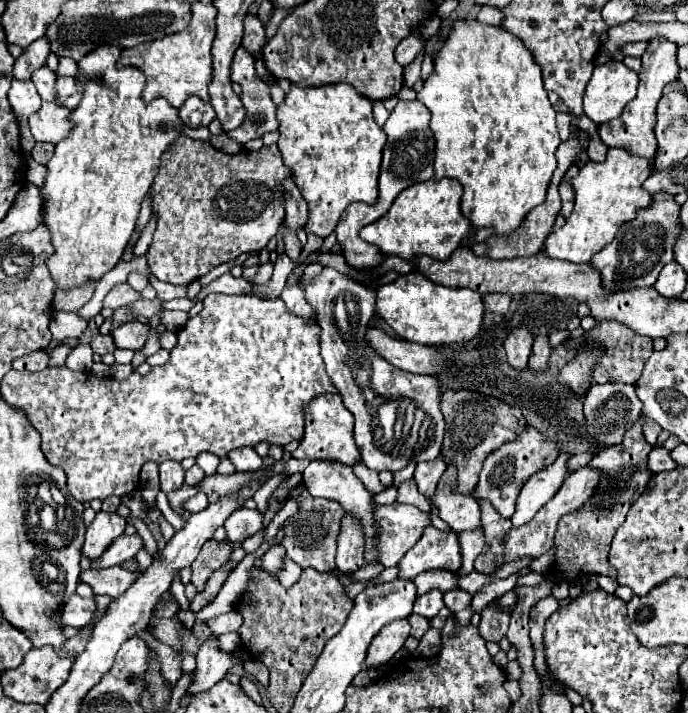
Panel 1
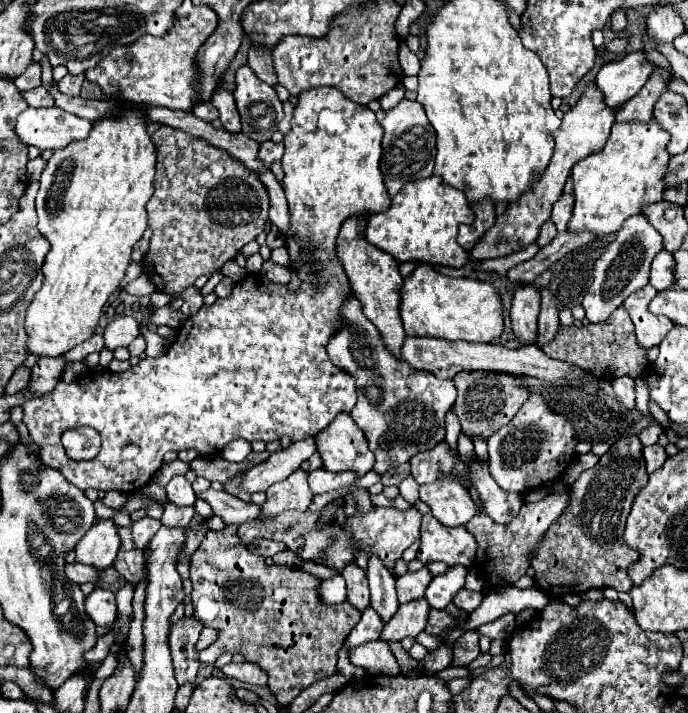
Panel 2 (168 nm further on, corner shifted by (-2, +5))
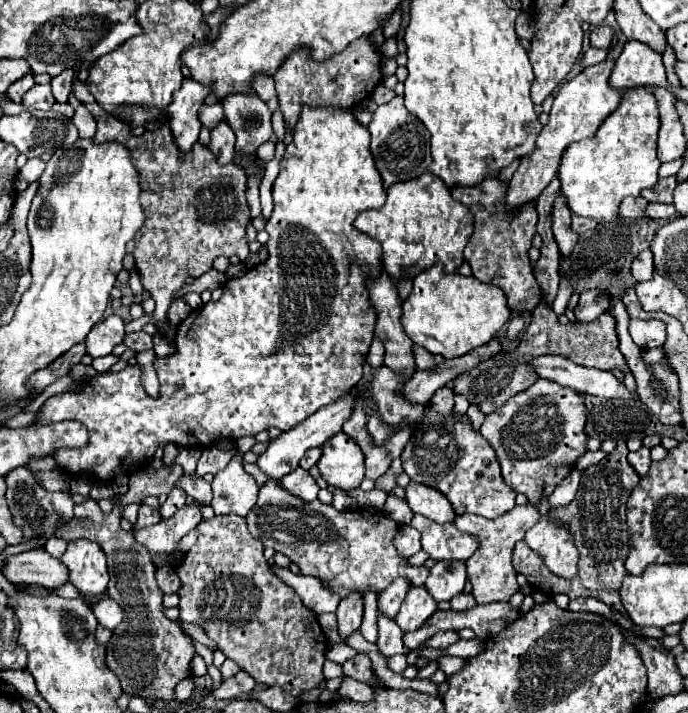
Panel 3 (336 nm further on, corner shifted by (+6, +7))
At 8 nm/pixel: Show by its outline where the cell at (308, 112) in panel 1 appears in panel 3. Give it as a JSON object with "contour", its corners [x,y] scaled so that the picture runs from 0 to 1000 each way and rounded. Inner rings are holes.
{"contour":[[[439,149],[436,168],[427,177],[424,196],[416,205],[416,213],[413,213],[413,219],[407,224],[407,244],[398,252],[395,275],[398,275],[398,297],[395,297],[392,309],[387,311],[387,325],[392,328],[392,337],[387,339],[390,365],[378,367],[369,376],[363,376],[355,387],[331,393],[326,398],[326,412],[323,412],[323,418],[317,424],[305,421],[302,426],[297,426],[294,432],[282,435],[267,452],[259,454],[256,477],[253,477],[256,494],[241,499],[241,502],[224,502],[224,519],[227,519],[230,533],[233,533],[233,553],[230,553],[230,558],[221,558],[209,547],[203,511],[189,511],[189,513],[183,513],[174,522],[142,525],[140,530],[128,533],[116,550],[90,550],[90,553],[81,553],[81,555],[76,555],[76,558],[70,558],[64,564],[64,569],[52,581],[49,595],[67,597],[67,595],[76,595],[81,589],[113,589],[113,592],[119,592],[128,600],[128,609],[131,609],[131,620],[119,631],[96,631],[96,628],[78,631],[76,642],[81,645],[81,651],[87,656],[93,656],[96,662],[102,662],[108,668],[119,668],[119,665],[134,668],[131,659],[142,648],[142,676],[154,676],[157,679],[157,676],[166,676],[172,668],[183,665],[189,659],[189,654],[201,654],[201,651],[209,654],[224,640],[224,634],[230,628],[238,628],[247,620],[256,623],[256,626],[270,626],[270,628],[282,628],[285,623],[288,623],[288,628],[299,628],[308,620],[314,623],[323,614],[346,617],[352,612],[372,612],[375,606],[390,603],[395,597],[401,597],[407,603],[422,603],[433,592],[439,592],[448,583],[453,583],[456,578],[462,578],[468,569],[477,569],[477,567],[485,567],[488,561],[494,561],[520,536],[520,530],[526,530],[526,499],[535,494],[538,480],[544,477],[547,454],[547,438],[538,435],[536,410],[532,404],[531,393],[532,387],[547,387],[552,381],[555,365],[552,365],[552,345],[549,345],[549,339],[544,339],[544,337],[538,339],[532,328],[520,325],[515,320],[515,309],[517,309],[517,303],[523,297],[538,295],[538,292],[552,292],[561,283],[561,266],[555,261],[552,244],[549,244],[549,238],[544,233],[544,224],[541,224],[541,216],[538,216],[538,185],[535,185],[535,180],[529,180],[517,168],[515,157],[506,154],[506,151],[500,154],[500,151],[491,151],[491,149],[462,149],[462,151]],[[506,400],[515,407],[515,412],[509,415],[510,421],[507,424],[500,418],[500,407],[506,404]]]}

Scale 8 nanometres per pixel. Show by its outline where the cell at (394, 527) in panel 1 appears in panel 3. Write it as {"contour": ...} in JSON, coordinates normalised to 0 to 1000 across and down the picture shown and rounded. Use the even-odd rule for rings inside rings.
{"contour":[[[390,673],[375,693],[372,710],[358,724],[360,746],[384,766],[416,777],[436,794],[439,805],[465,811],[491,836],[503,836],[515,827],[523,833],[532,825],[555,830],[573,811],[590,808],[599,822],[613,822],[622,808],[616,794],[593,794],[570,757],[578,746],[578,735],[558,718],[506,715],[491,718],[485,710],[474,710],[465,701],[439,704],[424,693],[416,693],[401,673]]]}

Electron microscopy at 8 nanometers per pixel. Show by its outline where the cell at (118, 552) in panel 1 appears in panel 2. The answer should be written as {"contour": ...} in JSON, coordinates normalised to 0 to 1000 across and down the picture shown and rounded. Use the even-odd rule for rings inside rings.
{"contour":[[[209,724],[206,729],[192,735],[192,752],[195,752],[195,763],[201,769],[212,769],[212,763],[218,760],[218,755],[230,746],[230,741],[235,738],[233,729],[224,729],[218,724]]]}

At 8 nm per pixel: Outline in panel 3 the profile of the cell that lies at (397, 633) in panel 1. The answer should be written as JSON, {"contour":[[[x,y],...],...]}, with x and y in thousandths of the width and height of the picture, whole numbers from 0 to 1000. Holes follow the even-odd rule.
{"contour":[[[616,822],[610,825],[596,825],[573,872],[584,881],[584,886],[602,886],[608,884],[631,858],[634,858],[634,844],[625,839]]]}

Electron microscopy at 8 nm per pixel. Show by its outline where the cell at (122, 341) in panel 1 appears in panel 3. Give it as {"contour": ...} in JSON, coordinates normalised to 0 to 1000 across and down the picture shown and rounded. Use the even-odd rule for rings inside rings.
{"contour":[[[163,440],[154,449],[142,452],[142,457],[137,457],[137,463],[131,463],[131,468],[125,474],[125,485],[128,485],[125,494],[134,502],[157,499],[157,496],[163,496],[166,485],[177,482],[177,474],[180,474],[180,449],[169,440]]]}

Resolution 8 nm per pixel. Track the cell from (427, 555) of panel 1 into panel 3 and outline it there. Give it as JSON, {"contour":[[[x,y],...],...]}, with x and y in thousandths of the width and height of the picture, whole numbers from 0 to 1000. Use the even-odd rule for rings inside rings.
{"contour":[[[602,721],[596,738],[613,749],[613,769],[631,785],[640,785],[634,783],[634,777],[648,777],[642,783],[654,785],[680,785],[695,769],[692,755],[669,746],[660,735],[642,738],[616,724]]]}

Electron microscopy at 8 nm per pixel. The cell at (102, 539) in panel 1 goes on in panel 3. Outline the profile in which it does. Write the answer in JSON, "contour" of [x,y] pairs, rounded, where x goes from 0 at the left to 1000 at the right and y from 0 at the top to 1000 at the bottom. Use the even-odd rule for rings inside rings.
{"contour":[[[131,757],[99,760],[99,771],[90,780],[90,788],[99,794],[102,816],[125,833],[148,833],[157,822],[157,794],[154,777],[145,766]]]}

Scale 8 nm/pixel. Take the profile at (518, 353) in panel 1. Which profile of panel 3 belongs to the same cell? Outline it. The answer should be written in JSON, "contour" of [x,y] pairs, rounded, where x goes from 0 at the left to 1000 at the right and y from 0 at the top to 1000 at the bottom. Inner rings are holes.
{"contour":[[[724,244],[706,250],[692,264],[657,264],[660,281],[677,286],[689,300],[689,325],[674,348],[674,362],[686,373],[686,387],[701,396],[727,401],[738,418],[738,429],[750,440],[773,438],[785,424],[785,401],[773,384],[773,367],[767,362],[767,348],[773,345],[773,331],[779,328],[779,292],[776,283],[762,289],[753,300],[735,297],[735,258],[727,255]]]}

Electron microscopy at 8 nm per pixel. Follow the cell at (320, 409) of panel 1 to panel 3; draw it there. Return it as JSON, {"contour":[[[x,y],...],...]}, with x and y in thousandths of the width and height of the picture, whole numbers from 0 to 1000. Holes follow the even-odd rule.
{"contour":[[[491,606],[485,614],[468,623],[462,656],[480,682],[512,687],[520,684],[529,670],[529,637],[512,614]]]}

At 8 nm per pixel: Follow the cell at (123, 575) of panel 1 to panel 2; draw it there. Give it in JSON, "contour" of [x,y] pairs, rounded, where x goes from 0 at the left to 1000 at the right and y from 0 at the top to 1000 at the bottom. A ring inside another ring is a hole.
{"contour":[[[113,788],[96,791],[96,794],[93,794],[93,802],[96,802],[96,808],[99,808],[105,816],[110,816],[110,819],[140,816],[140,813],[142,813],[142,802],[137,802],[137,797],[131,797],[131,794],[125,794],[125,791],[113,791]]]}

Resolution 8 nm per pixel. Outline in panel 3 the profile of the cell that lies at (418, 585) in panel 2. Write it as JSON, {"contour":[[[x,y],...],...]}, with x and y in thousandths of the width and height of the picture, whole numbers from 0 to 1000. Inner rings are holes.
{"contour":[[[576,811],[552,836],[549,836],[549,853],[555,858],[561,858],[561,864],[573,867],[573,861],[578,858],[578,850],[584,847],[590,830],[599,825],[593,811]]]}

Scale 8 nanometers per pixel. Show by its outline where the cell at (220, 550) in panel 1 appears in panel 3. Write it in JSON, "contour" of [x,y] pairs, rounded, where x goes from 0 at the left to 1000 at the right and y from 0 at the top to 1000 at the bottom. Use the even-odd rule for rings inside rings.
{"contour":[[[328,721],[328,724],[311,724],[308,729],[294,729],[288,735],[288,760],[279,766],[279,771],[265,783],[265,791],[256,797],[262,813],[265,813],[265,825],[259,830],[262,836],[262,870],[265,872],[282,872],[288,875],[291,881],[297,881],[297,886],[302,889],[305,898],[314,900],[317,912],[326,914],[328,923],[340,926],[355,942],[360,942],[372,957],[378,959],[387,959],[387,962],[407,962],[416,973],[424,973],[424,976],[436,976],[439,971],[451,968],[451,965],[459,965],[471,948],[468,948],[468,931],[471,931],[471,914],[474,914],[474,895],[471,895],[471,886],[462,875],[462,864],[459,858],[448,856],[439,842],[433,839],[433,833],[427,830],[424,822],[419,822],[416,816],[410,816],[398,802],[395,797],[390,794],[390,788],[384,788],[384,780],[381,780],[381,760],[375,760],[372,755],[363,752],[363,746],[358,743],[358,732],[355,727],[343,724],[343,721]]]}

